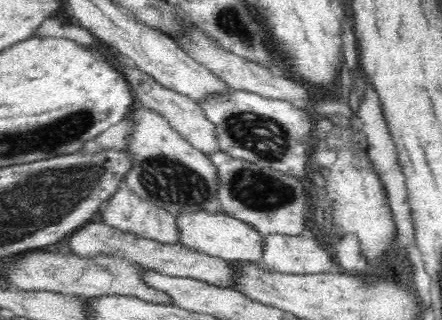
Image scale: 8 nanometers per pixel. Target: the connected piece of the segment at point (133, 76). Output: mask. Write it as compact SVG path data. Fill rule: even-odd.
M124 64L120 68L124 68L124 74L126 74L126 80L131 86L131 91L138 98L136 100L137 105L146 107L148 110L154 110L154 112L162 115L174 130L177 130L188 142L191 142L206 155L219 150L218 141L216 141L216 125L206 118L202 107L197 102L194 102L185 94L180 94L175 90L162 86L148 73L142 72L141 69L124 66Z

